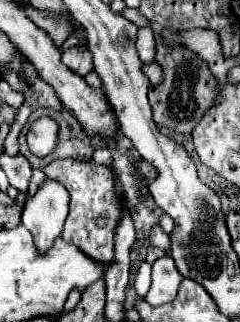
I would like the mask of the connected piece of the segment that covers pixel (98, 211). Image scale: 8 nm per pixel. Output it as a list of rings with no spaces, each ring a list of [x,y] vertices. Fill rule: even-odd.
[[[58,158],[44,168],[48,178],[62,182],[62,186],[70,192],[70,214],[64,222],[62,238],[66,242],[76,244],[84,254],[94,260],[108,262],[114,258],[114,234],[124,214],[130,212],[128,202],[116,194],[114,170],[110,166],[100,166],[94,160],[78,160],[78,158]]]

